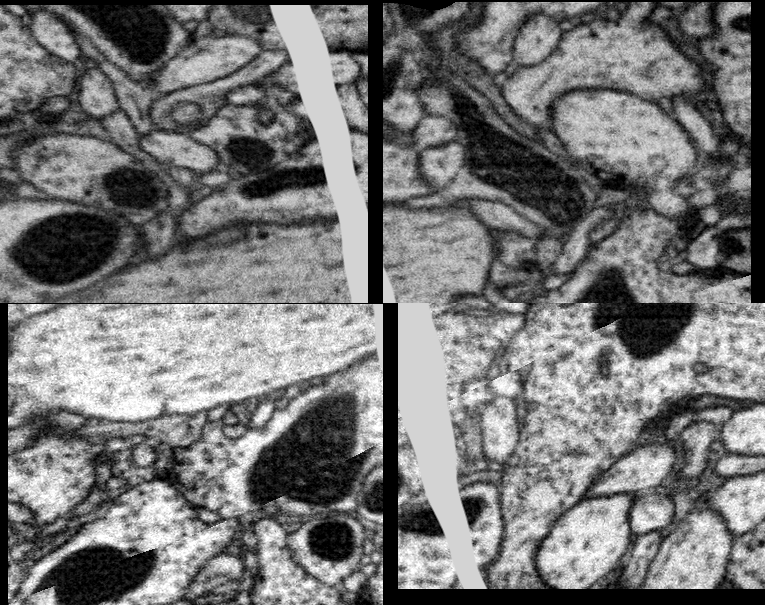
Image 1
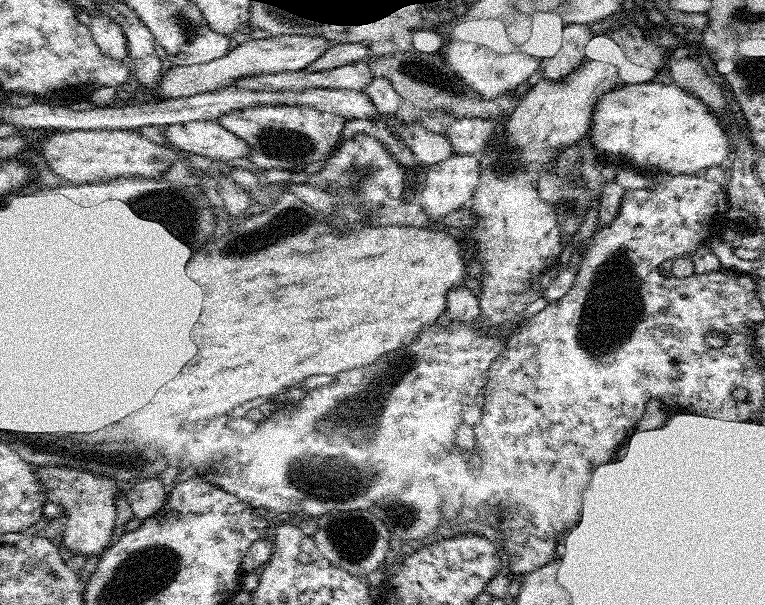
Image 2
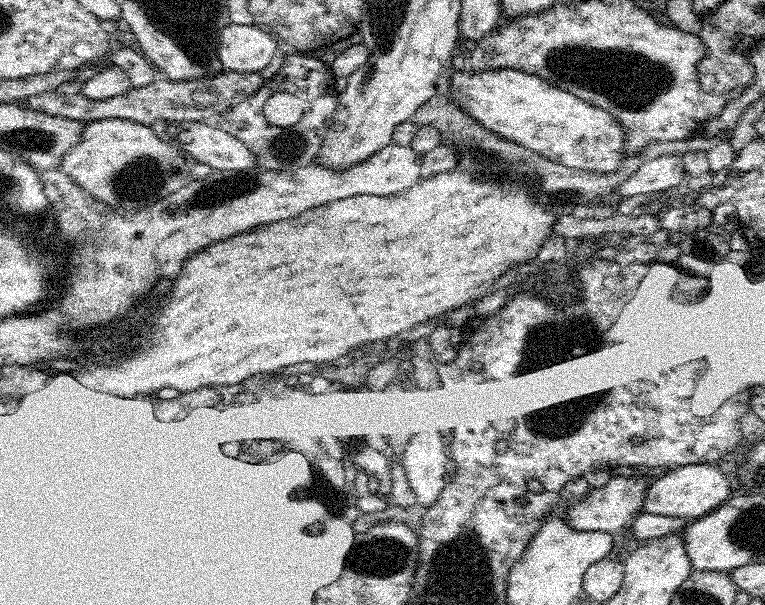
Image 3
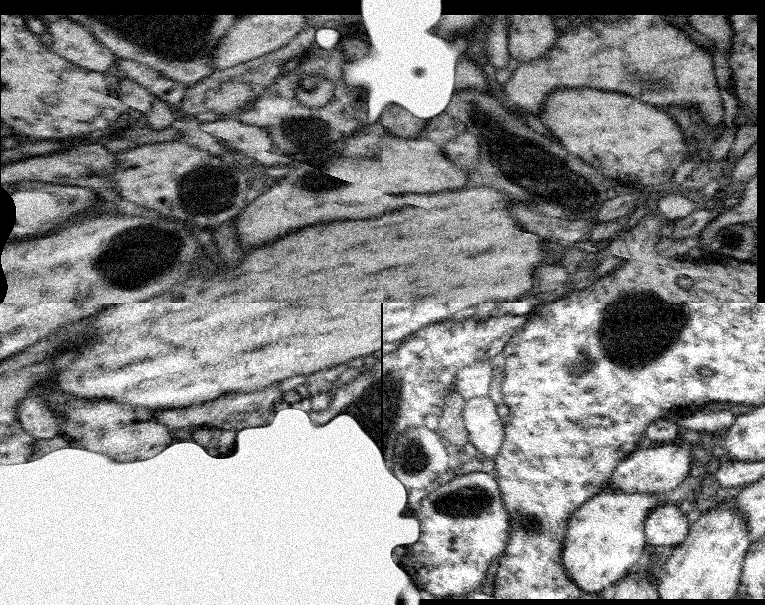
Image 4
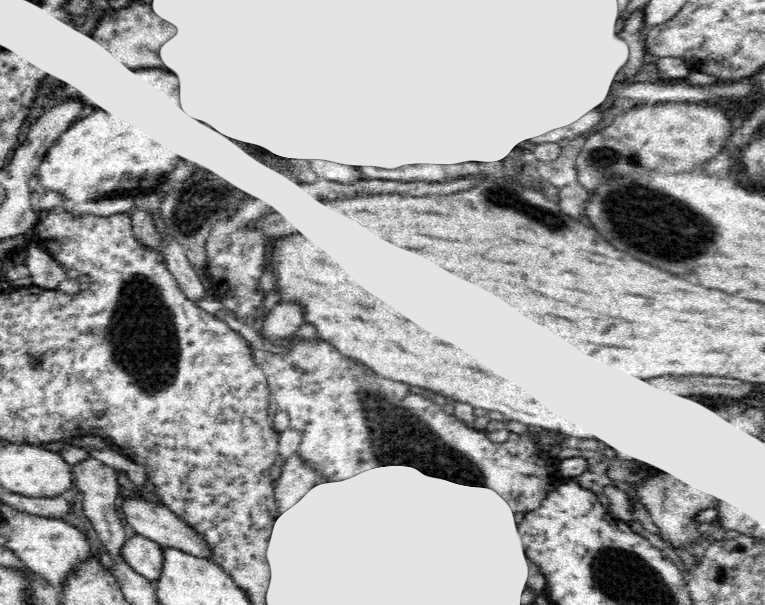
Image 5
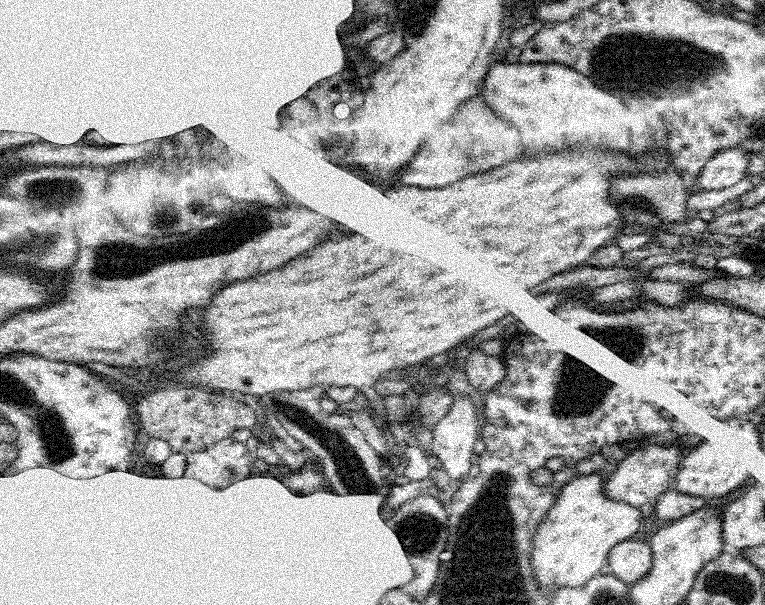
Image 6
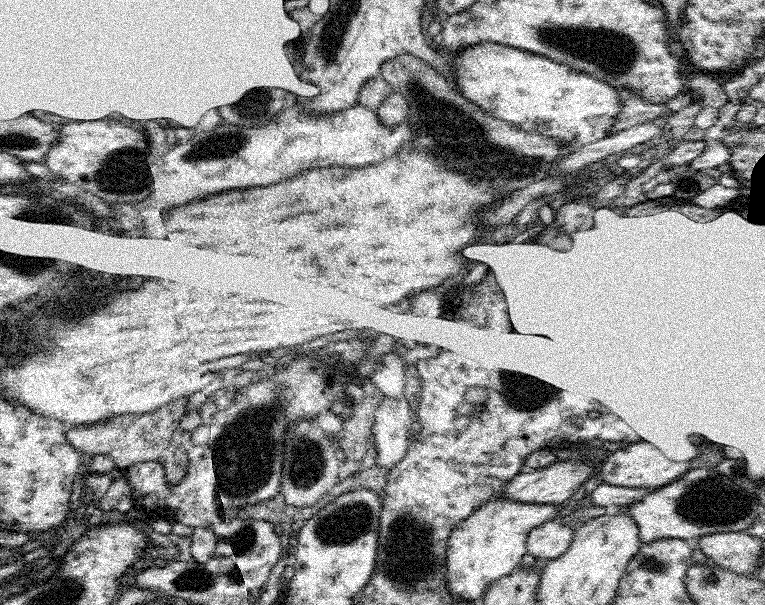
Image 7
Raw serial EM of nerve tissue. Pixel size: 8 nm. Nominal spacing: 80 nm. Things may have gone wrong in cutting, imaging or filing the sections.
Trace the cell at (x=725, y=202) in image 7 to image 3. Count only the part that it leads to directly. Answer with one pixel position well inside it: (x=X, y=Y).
(x=698, y=266)

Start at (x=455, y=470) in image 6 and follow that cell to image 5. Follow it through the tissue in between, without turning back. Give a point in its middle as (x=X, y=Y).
(x=293, y=492)

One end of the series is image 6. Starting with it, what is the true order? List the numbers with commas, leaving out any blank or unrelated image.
6, 3, 7, 4, 1, 5, 2

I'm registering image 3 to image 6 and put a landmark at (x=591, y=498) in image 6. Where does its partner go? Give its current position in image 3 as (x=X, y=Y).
(x=569, y=523)

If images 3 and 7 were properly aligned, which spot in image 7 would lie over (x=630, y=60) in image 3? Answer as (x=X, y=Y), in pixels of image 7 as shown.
(x=615, y=32)

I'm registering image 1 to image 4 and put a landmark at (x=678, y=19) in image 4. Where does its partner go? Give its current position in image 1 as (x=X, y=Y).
(x=672, y=19)

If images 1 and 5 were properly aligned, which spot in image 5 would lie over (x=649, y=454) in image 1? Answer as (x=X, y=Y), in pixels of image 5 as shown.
(x=143, y=500)

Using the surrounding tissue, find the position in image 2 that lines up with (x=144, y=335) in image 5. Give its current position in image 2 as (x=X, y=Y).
(x=608, y=320)

